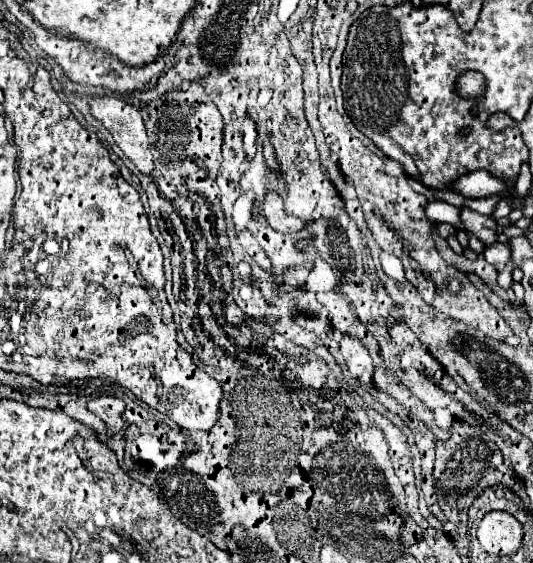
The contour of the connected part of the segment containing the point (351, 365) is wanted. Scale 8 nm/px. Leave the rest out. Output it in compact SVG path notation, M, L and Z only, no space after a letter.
M344 336L344 338L340 340L340 352L342 352L344 360L346 360L348 372L350 372L354 378L360 380L364 372L366 372L366 374L372 374L372 370L374 370L372 360L370 360L366 348L364 348L358 340L354 340L354 338L350 338L350 336Z

